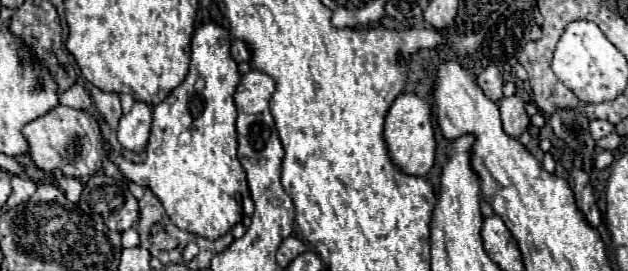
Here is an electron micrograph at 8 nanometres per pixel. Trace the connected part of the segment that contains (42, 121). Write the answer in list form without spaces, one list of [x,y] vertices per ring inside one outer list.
[[[56,106],[48,114],[32,120],[22,128],[28,142],[28,156],[32,162],[44,170],[62,170],[68,178],[90,178],[102,166],[102,138],[98,122],[86,110],[76,110],[70,106]]]

